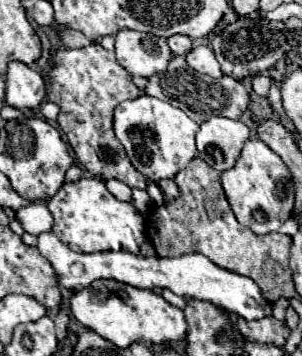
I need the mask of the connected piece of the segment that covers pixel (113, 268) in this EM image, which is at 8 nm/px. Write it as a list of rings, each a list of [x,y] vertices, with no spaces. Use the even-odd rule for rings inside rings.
[[[51,231],[39,235],[37,249],[55,269],[55,277],[61,287],[71,291],[81,291],[85,285],[93,283],[95,279],[115,279],[139,289],[153,289],[153,287],[167,287],[175,295],[185,299],[201,299],[217,305],[219,309],[243,317],[247,321],[263,319],[271,315],[271,303],[263,297],[259,285],[233,271],[225,271],[209,261],[201,253],[191,253],[183,257],[163,259],[163,257],[137,257],[125,251],[103,251],[103,253],[75,253],[67,245],[63,245]]]

